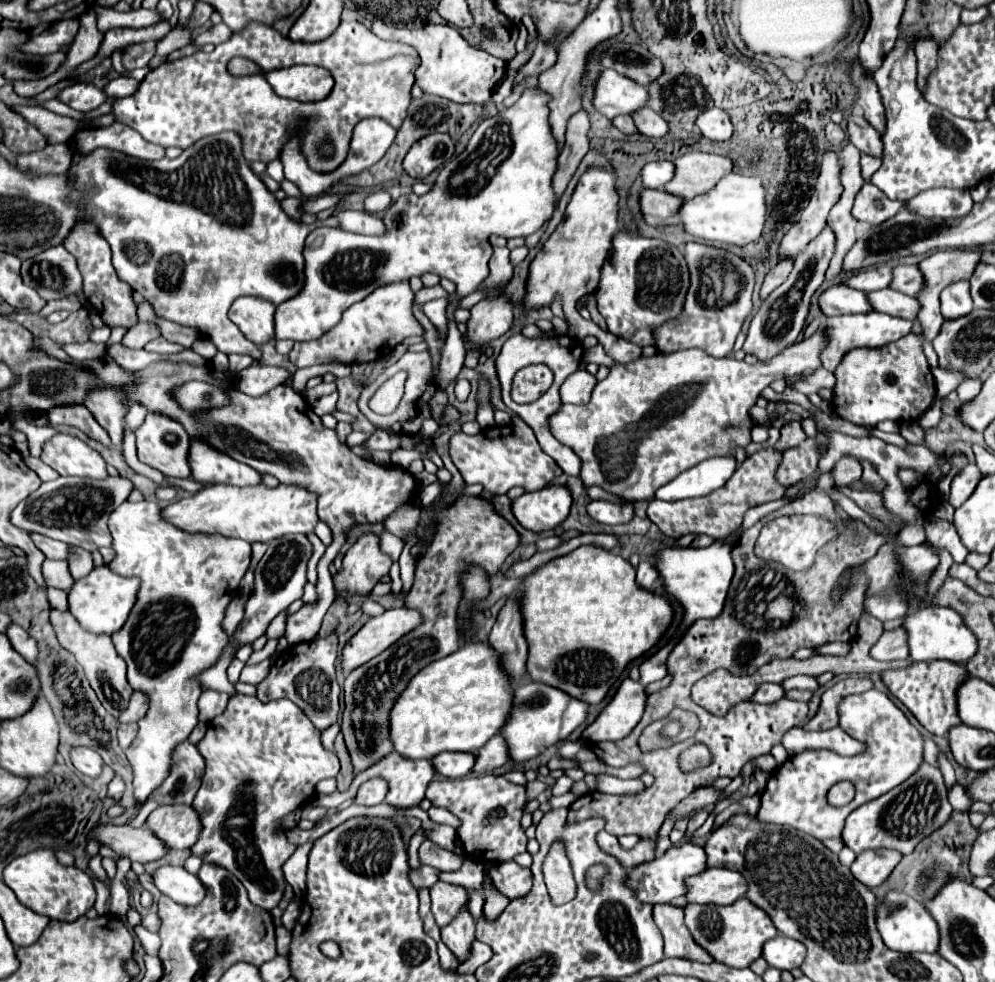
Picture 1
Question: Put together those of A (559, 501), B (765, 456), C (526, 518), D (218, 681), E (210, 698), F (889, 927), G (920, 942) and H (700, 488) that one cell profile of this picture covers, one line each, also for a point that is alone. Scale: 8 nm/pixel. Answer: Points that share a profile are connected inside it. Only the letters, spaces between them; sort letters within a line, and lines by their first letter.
A C
B
D
E
F G
H

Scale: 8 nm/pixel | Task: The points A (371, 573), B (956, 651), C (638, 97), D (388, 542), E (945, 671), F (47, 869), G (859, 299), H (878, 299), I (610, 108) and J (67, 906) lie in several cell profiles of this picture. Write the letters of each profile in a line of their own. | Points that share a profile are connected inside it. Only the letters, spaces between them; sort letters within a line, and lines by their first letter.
A
B
C I
D
E
F J
G
H

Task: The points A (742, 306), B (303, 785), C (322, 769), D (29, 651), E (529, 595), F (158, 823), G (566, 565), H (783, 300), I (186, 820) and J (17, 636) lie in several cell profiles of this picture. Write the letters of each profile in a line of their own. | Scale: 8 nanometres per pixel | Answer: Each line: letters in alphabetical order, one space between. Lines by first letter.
A
B C
D J
E G
F I
H

